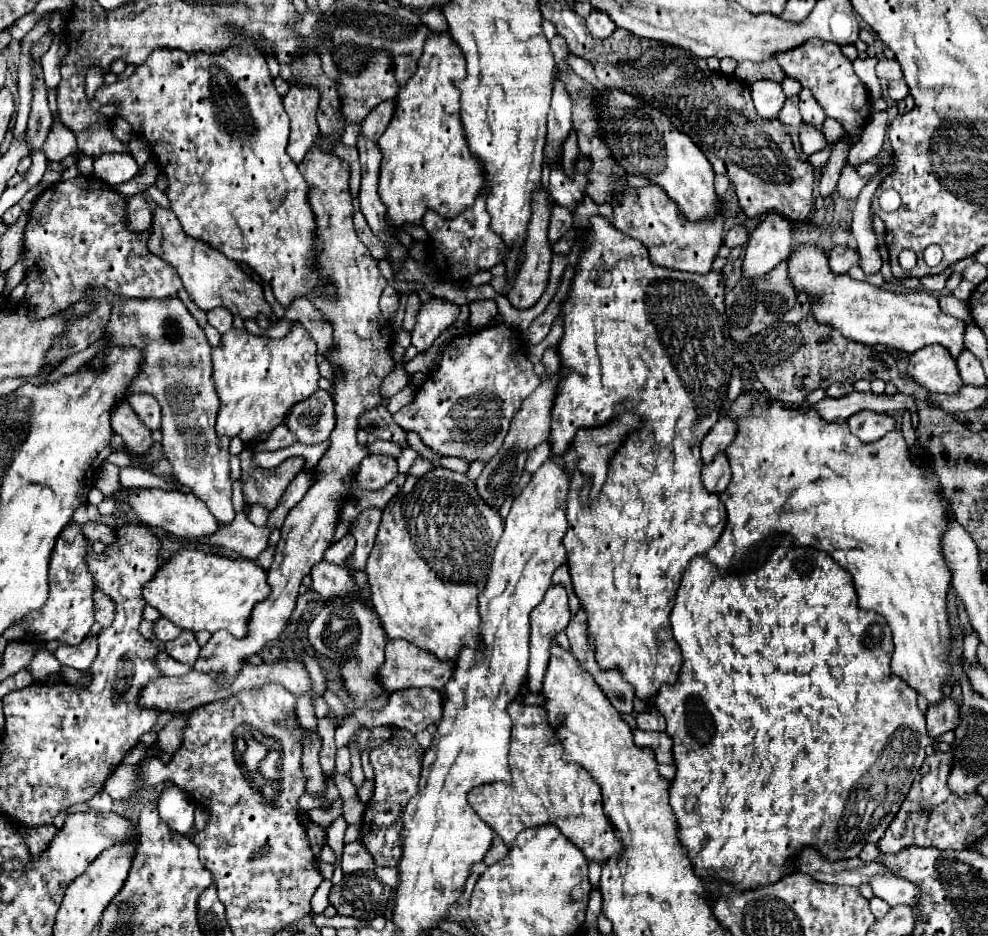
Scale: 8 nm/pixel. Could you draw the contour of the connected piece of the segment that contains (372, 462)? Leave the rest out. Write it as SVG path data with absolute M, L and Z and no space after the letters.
M367 457L361 465L359 465L359 473L357 473L357 485L359 489L367 489L367 491L379 491L383 489L393 477L397 475L397 463L391 461L387 463L387 459L383 461L381 457Z

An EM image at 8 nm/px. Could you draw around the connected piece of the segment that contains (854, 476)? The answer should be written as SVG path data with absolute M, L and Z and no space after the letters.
M741 393L737 397L737 401L729 403L725 409L721 409L721 415L729 415L731 419L735 419L737 425L739 425L739 433L737 433L735 441L725 451L727 457L729 457L729 465L731 465L731 483L719 495L719 499L723 501L723 505L727 509L727 525L725 525L725 531L723 531L721 539L707 553L709 561L717 567L719 575L729 575L729 573L737 573L741 569L753 569L753 567L761 565L765 561L767 553L769 553L771 539L781 537L781 535L791 535L795 547L813 547L817 551L829 553L835 563L839 563L847 573L851 573L855 591L859 595L859 607L883 615L887 625L891 627L893 643L895 643L891 671L897 677L901 677L905 683L909 683L909 687L913 687L919 695L923 695L929 705L935 705L935 703L943 701L943 685L949 683L949 677L951 677L949 655L951 655L951 637L953 637L953 633L951 633L949 613L947 613L947 595L949 595L949 589L951 589L951 571L949 571L949 567L945 563L945 557L943 557L941 539L943 539L943 535L947 531L947 525L949 525L951 507L949 507L949 501L945 499L937 479L929 477L923 471L923 467L917 467L917 463L913 459L913 453L909 451L903 435L899 431L891 431L891 433L887 433L883 439L879 439L875 443L861 443L855 435L851 435L851 431L849 431L845 421L825 423L825 421L821 421L821 417L815 411L807 413L807 411L801 411L801 409L793 409L793 411L791 409L783 409L783 405L779 401L767 403L767 393L755 393L755 395Z

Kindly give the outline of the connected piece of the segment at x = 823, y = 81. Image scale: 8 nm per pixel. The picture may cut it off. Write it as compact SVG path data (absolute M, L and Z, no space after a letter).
M809 39L807 43L781 53L775 57L777 63L785 69L785 73L797 79L805 89L813 93L817 103L825 109L825 113L837 119L843 129L851 135L859 135L865 125L865 85L853 71L852 62L843 55L841 47L835 43L819 39Z

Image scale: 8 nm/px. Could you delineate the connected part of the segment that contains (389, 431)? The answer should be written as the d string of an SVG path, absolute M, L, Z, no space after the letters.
M385 405L373 407L371 411L365 411L363 415L359 415L359 429L385 439L385 441L393 441L393 443L407 443L407 435L405 431L393 421L391 413L387 411Z

